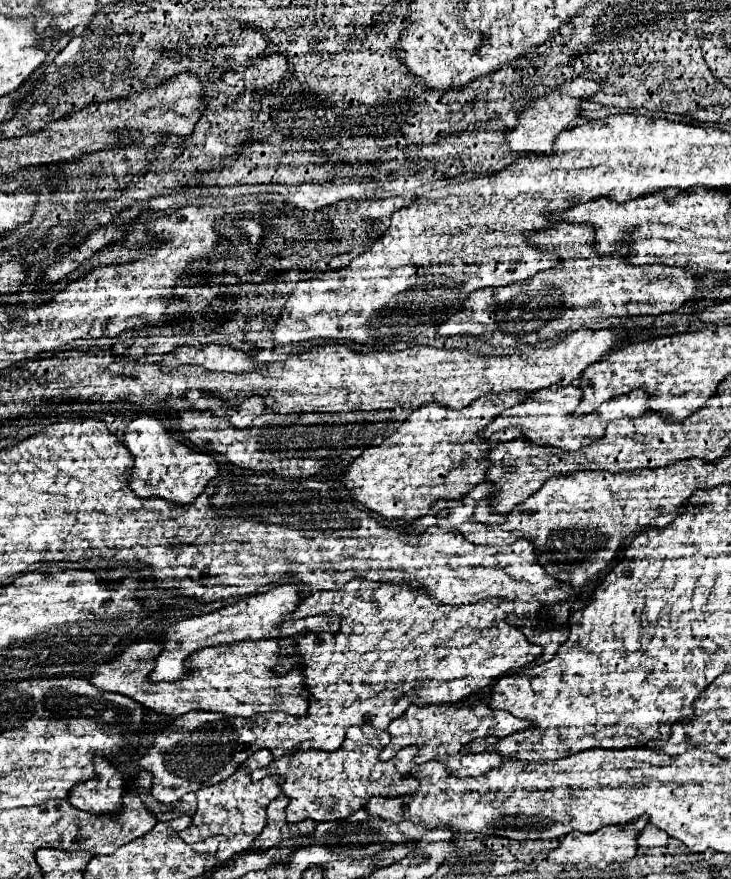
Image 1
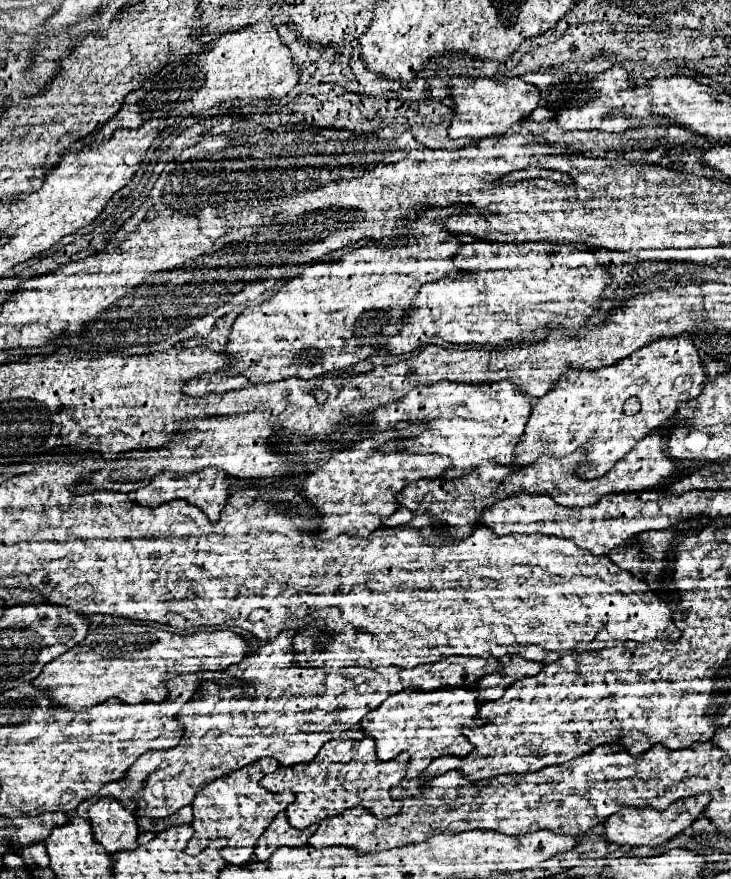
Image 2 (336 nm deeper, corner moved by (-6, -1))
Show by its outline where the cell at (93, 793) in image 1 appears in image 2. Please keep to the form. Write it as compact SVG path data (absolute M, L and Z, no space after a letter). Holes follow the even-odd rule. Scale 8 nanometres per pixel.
M101 798L89 808L89 822L95 840L107 850L107 854L117 854L121 850L135 850L139 828L127 810L115 802L115 798Z

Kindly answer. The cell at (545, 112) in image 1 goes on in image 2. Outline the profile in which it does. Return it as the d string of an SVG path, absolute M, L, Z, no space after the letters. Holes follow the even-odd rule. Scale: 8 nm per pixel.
M467 74L455 76L449 80L449 98L453 102L453 118L449 124L449 138L485 138L485 136L499 136L511 130L513 124L525 120L529 112L539 106L539 90L533 84L523 82L521 78L509 80L493 80L493 78L469 78Z

